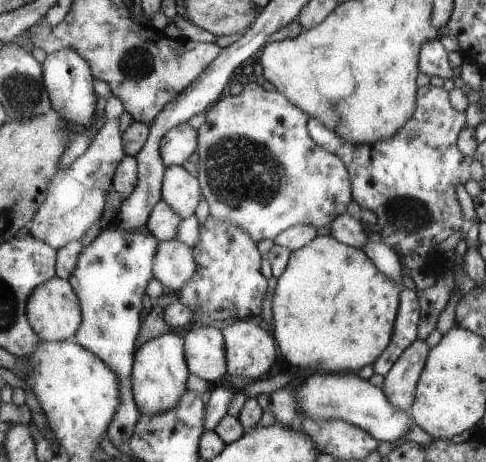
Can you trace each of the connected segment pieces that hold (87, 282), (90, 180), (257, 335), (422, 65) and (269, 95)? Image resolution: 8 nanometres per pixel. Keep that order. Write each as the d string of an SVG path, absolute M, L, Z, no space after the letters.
M115 216L108 228L104 228L92 244L82 247L82 252L78 256L78 264L76 264L69 280L79 297L83 312L82 324L79 332L74 336L74 341L86 350L92 351L92 354L99 355L108 366L115 370L120 378L123 404L119 406L115 420L111 422L108 430L110 443L128 441L128 438L133 436L136 424L140 420L139 410L132 396L131 372L135 362L136 336L138 336L138 330L141 329L140 314L142 314L142 308L144 308L142 302L144 302L148 282L155 277L155 258L159 250L159 239L151 233L149 228L126 232L126 230L120 230L118 224L120 224L120 220L117 220L117 216Z
M112 94L106 104L104 126L94 136L84 154L74 160L68 168L55 174L43 205L35 214L34 220L27 225L30 236L40 239L40 242L47 242L48 246L55 247L57 251L70 245L71 242L80 241L94 224L94 220L102 214L106 192L113 186L112 174L118 172L120 161L127 156L120 128L120 116L124 114L126 107Z
M233 320L222 325L227 348L227 375L239 381L255 381L276 360L274 338L254 320Z
M440 39L424 42L419 54L419 71L428 76L440 76L442 78L460 81L461 68L452 66L447 51L444 49Z
M250 81L244 90L238 95L225 95L212 105L210 111L207 111L207 119L198 128L199 132L199 153L198 153L198 174L197 178L202 184L203 195L208 202L209 216L212 218L220 218L220 222L232 222L236 226L242 226L244 230L248 231L252 238L257 243L266 238L276 238L284 230L294 225L310 225L317 229L329 226L338 218L342 216L342 212L346 212L348 202L352 200L350 192L350 178L348 178L347 165L339 155L332 154L325 147L321 147L311 137L310 133L310 119L307 114L304 114L300 107L292 103L281 91L278 91L268 85L260 85L255 81Z

